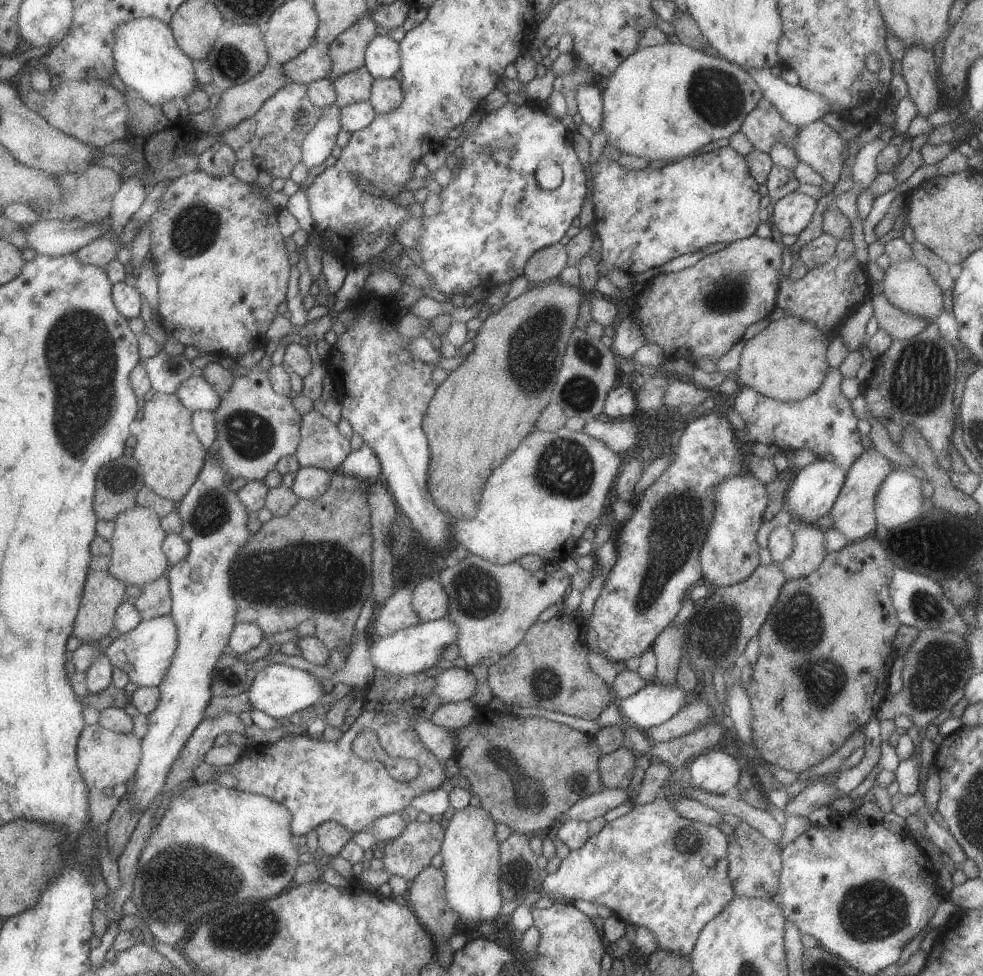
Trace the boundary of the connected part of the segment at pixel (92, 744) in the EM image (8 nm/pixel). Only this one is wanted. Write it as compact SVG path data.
M98 722L84 725L76 742L76 765L88 792L101 792L103 788L113 788L133 778L140 756L140 740L132 732L126 735L114 733Z

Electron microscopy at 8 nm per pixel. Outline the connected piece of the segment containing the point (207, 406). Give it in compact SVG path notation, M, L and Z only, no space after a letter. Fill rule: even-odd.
M204 377L186 378L176 389L174 395L191 412L214 411L219 406L220 398Z

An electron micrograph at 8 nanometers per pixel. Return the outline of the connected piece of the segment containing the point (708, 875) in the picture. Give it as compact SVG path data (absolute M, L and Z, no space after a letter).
M665 797L636 804L627 814L607 821L581 848L569 851L555 873L543 873L539 893L550 899L563 896L591 901L609 908L625 924L643 926L657 939L657 949L689 955L701 927L719 914L735 894L728 879L728 838L717 825L706 825L681 816Z

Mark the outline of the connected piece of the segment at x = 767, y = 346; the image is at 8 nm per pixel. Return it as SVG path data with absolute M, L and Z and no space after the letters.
M787 316L771 321L761 332L748 340L740 352L737 369L732 373L737 378L737 384L752 388L762 395L780 401L800 401L814 393L827 374L825 350L829 341L826 336L813 324L796 316Z

